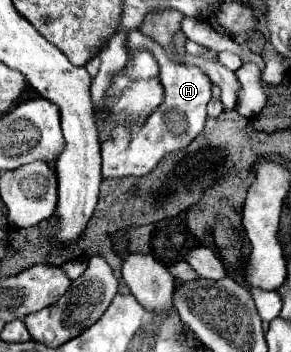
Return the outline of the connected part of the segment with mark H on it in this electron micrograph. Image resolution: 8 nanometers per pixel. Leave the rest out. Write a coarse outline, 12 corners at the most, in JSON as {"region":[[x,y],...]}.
{"region":[[139,30],[161,66],[165,102],[133,138],[101,144],[103,178],[147,176],[205,128],[212,82],[173,62]]}

